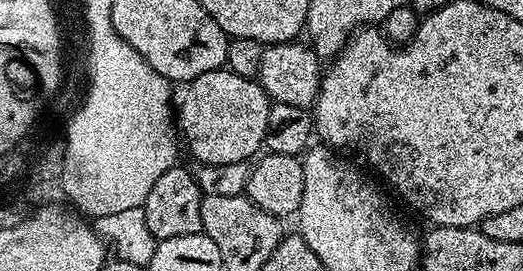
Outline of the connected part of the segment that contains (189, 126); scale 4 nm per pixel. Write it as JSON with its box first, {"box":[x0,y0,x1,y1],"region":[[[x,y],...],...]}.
{"box":[176,67,272,165],"region":[[[223,67],[200,75],[194,81],[189,82],[185,89],[186,94],[182,97],[182,106],[179,109],[177,106],[176,109],[176,121],[180,126],[181,140],[185,148],[186,145],[190,148],[191,155],[196,159],[195,162],[204,165],[249,162],[263,148],[268,131],[268,113],[272,102],[257,80],[241,77],[231,69]]]}

